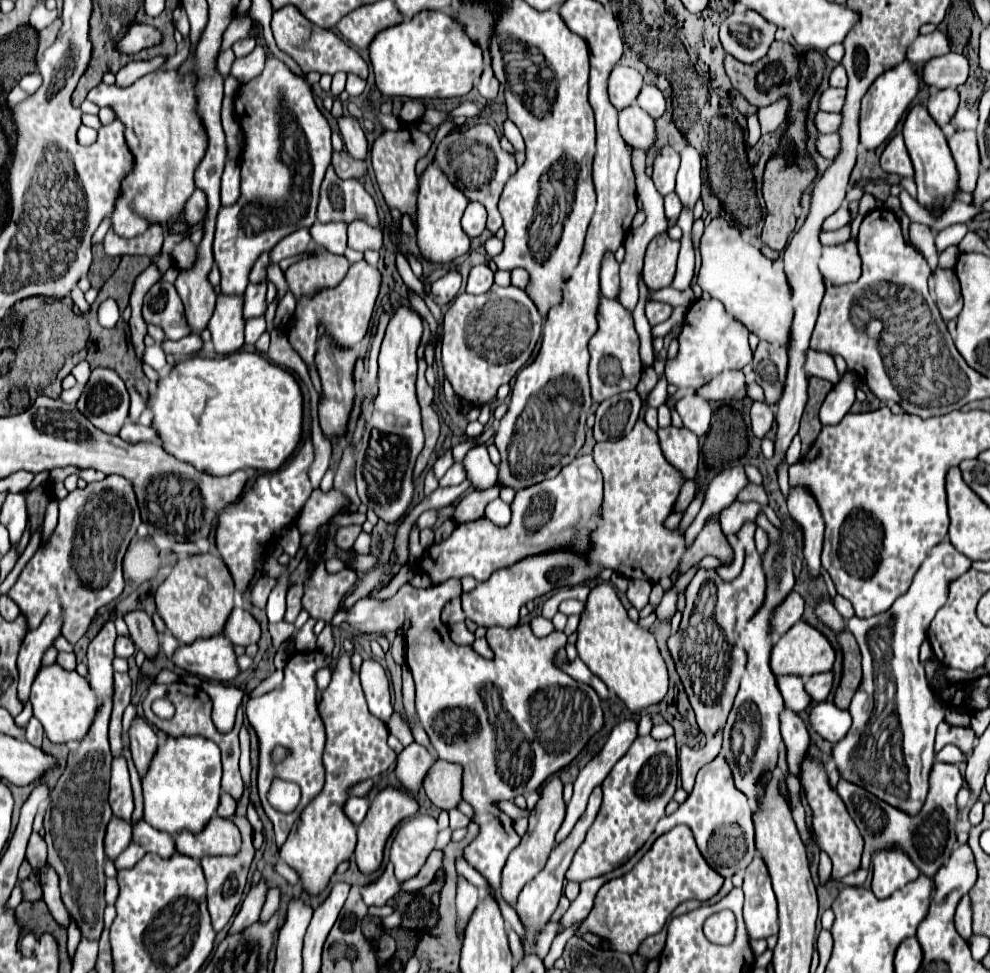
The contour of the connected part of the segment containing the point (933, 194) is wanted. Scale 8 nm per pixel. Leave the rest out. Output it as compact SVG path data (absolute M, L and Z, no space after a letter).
M922 105L914 107L908 113L902 133L904 133L904 141L908 147L910 159L914 163L914 171L916 171L918 203L924 209L928 209L928 213L932 213L932 217L940 217L956 201L956 193L962 191L958 187L958 169L956 169L956 163L948 149L948 141Z

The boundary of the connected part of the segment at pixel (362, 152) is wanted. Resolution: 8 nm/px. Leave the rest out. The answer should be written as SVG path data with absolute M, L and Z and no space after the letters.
M342 115L342 117L338 117L338 127L340 127L342 139L344 139L346 151L356 159L366 159L368 143L366 143L366 135L364 135L362 125L354 117Z

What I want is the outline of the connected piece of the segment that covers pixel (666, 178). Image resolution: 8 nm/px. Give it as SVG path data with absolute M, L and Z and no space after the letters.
M664 147L656 161L654 161L654 173L652 173L652 179L654 179L654 185L658 189L658 193L662 197L666 197L668 193L674 191L674 185L676 185L676 169L680 167L680 155L674 147Z

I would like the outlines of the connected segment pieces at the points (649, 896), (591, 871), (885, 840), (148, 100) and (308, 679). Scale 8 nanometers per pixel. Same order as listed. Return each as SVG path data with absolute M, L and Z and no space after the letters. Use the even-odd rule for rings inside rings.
M678 825L666 835L658 837L652 849L634 865L630 873L600 887L590 915L580 923L574 935L582 939L586 933L592 933L602 943L608 943L610 951L636 953L638 945L648 935L658 933L664 927L668 915L682 901L716 895L722 883L724 877L714 873L714 869L700 855L692 831L686 825Z
M650 735L638 737L630 745L628 753L614 765L610 775L602 781L604 801L600 813L592 823L584 843L576 851L574 861L566 871L566 879L586 881L624 865L648 841L648 837L654 833L656 823L664 817L664 807L676 791L676 777L676 739L668 737L664 741L656 741Z
M934 763L926 805L922 807L922 811L916 817L910 817L910 815L894 809L892 805L880 801L876 795L868 793L866 789L840 779L836 791L842 797L842 801L846 803L852 819L856 821L856 825L866 841L864 857L862 857L864 869L868 869L866 865L868 865L868 859L872 853L876 853L880 849L894 849L898 845L898 849L908 853L910 859L916 863L916 867L922 873L926 873L926 875L936 873L940 869L940 865L944 865L944 861L948 861L948 857L952 855L952 847L956 845L956 821L960 815L960 809L956 805L956 795L960 789L962 789L962 775L960 775L958 765Z
M154 71L150 75L140 77L140 81L132 83L130 87L116 87L116 85L100 83L88 93L88 99L96 103L98 107L112 107L112 111L116 113L116 119L124 125L126 145L130 153L134 155L132 171L124 177L120 195L114 205L114 215L112 215L114 233L124 239L134 239L134 237L144 235L152 225L160 225L164 229L164 235L184 235L184 241L176 243L176 247L170 253L172 263L174 267L178 267L178 271L192 269L198 257L198 245L190 241L190 225L184 221L184 205L196 189L196 183L194 183L196 165L200 165L208 149L208 135L204 133L204 123L198 117L198 103L196 103L198 99L194 93L196 81L198 77L194 71L188 71L188 73Z
M296 651L290 655L286 667L284 667L284 683L280 689L268 691L260 697L248 699L246 703L246 717L256 731L258 743L260 743L260 753L258 753L258 793L260 793L261 805L270 817L276 833L276 845L282 847L286 841L292 825L300 819L300 813L304 807L322 791L324 787L324 763L322 763L322 753L324 753L324 743L326 743L326 733L324 733L324 721L318 711L318 687L316 687L316 671L332 667L332 657L324 655L322 651ZM276 745L286 745L292 753L280 763L272 765L270 763L270 751ZM274 777L280 777L284 781L292 781L300 785L302 789L302 799L300 805L292 813L278 813L266 799L266 793L270 789L270 783Z

